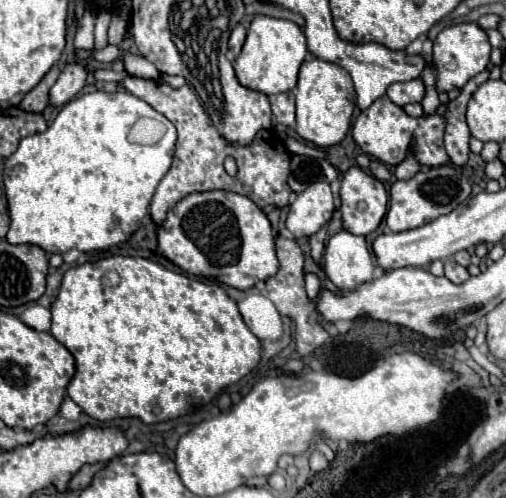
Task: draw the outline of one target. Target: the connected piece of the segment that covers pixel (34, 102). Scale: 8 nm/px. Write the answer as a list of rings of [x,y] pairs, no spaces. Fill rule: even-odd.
[[[52,66],[50,72],[40,80],[40,84],[24,96],[20,108],[26,112],[44,112],[44,108],[50,104],[50,88],[54,86],[58,76],[60,76],[60,68]]]

